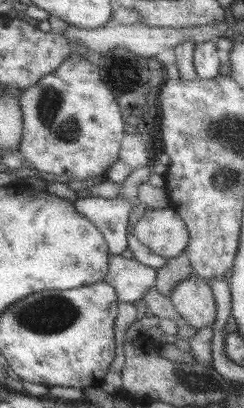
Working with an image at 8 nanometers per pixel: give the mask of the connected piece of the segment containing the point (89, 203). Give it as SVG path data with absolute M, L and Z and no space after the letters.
M79 194L75 201L76 210L80 211L100 228L107 239L109 250L114 254L124 255L130 251L127 237L128 220L134 206L140 202L137 197L100 198L88 194Z

